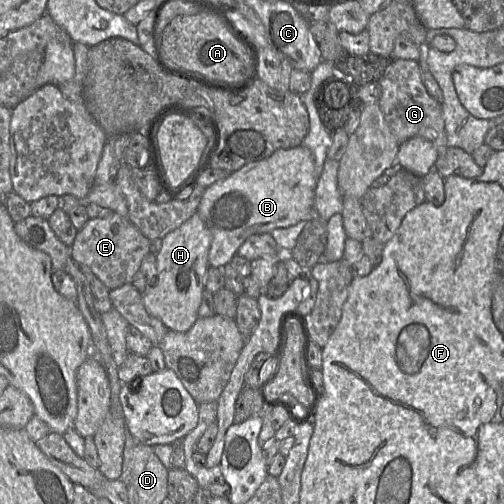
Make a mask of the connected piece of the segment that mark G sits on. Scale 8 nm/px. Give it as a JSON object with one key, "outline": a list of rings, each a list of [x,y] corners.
{"outline":[[[394,59],[385,75],[379,80],[381,97],[378,102],[386,122],[396,136],[399,144],[421,136],[434,144],[439,154],[447,149],[447,135],[441,104],[427,91],[419,62],[408,59]]]}

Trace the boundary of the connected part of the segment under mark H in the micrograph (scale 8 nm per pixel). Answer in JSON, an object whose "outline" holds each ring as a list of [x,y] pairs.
{"outline":[[[197,213],[160,241],[160,250],[156,255],[157,282],[141,297],[147,313],[158,318],[170,330],[186,332],[198,318],[210,267],[208,254],[211,242],[211,232]]]}

